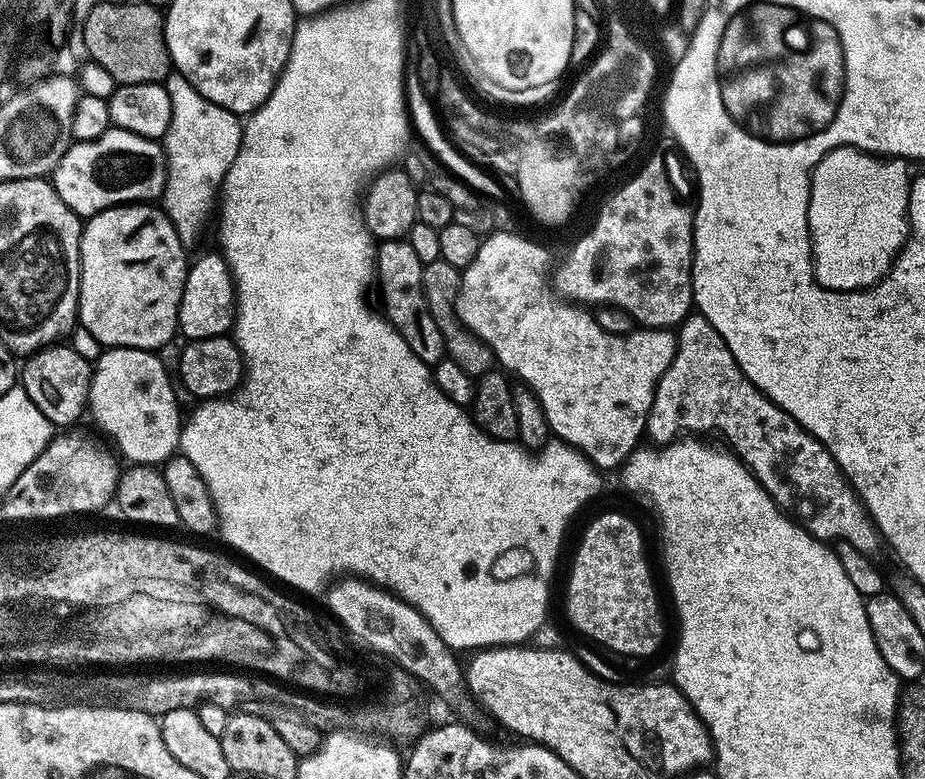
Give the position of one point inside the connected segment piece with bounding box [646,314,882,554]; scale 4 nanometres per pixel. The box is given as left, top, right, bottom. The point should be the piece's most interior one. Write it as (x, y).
(703, 390)

